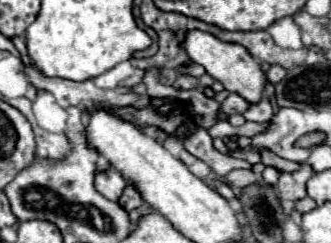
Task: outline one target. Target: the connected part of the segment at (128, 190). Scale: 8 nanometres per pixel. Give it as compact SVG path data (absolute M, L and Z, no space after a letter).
M129 183L129 185L125 187L121 199L119 199L119 205L121 205L123 209L127 209L127 211L133 211L133 209L141 207L141 205L143 205L143 197L141 197L139 189L137 189L135 185Z

